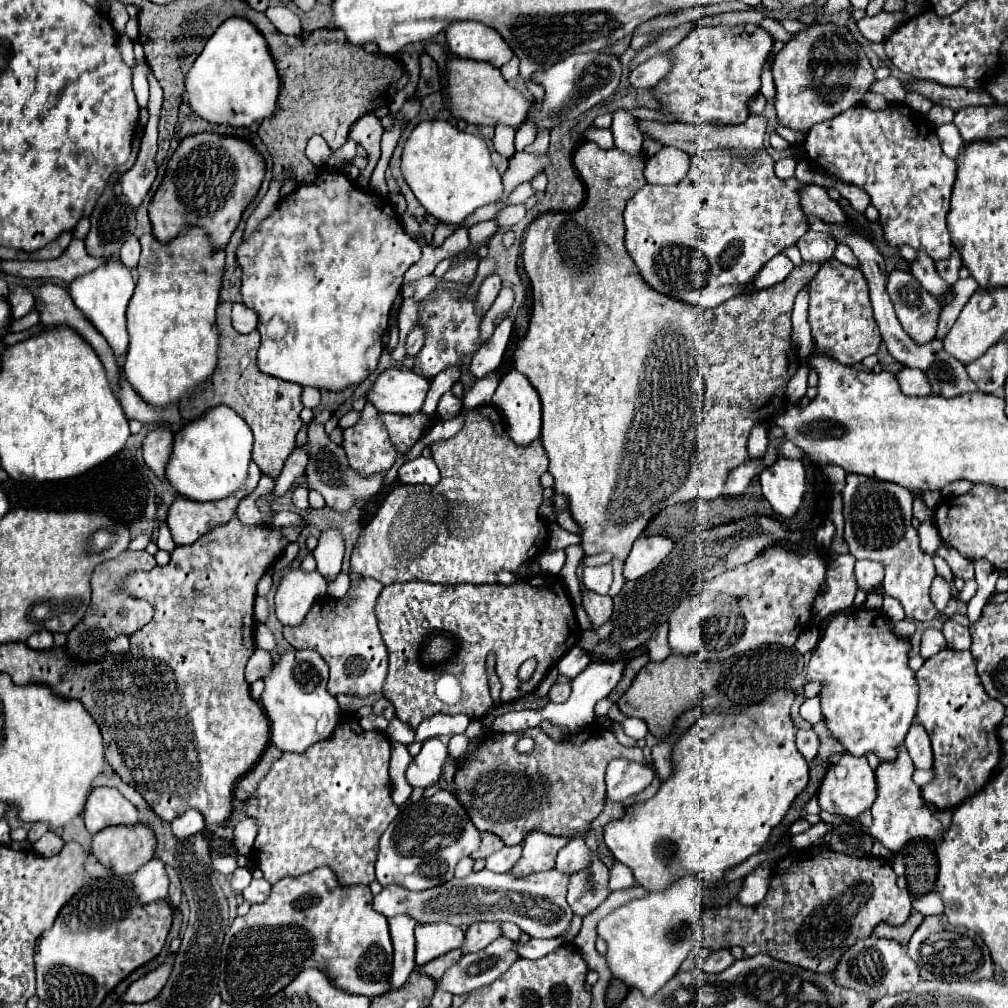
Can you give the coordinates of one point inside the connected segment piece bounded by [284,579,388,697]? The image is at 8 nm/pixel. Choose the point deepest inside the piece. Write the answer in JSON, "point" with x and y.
{"point":[348,639]}

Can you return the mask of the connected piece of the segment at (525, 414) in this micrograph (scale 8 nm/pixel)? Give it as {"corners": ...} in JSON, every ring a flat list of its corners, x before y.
{"corners":[[510,371,500,381,492,405,500,411,506,435,516,445,526,447,540,437,540,397,522,373]]}

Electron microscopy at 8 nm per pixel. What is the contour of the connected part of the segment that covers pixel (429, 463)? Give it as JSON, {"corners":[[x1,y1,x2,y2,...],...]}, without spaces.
{"corners":[[416,457,408,463,404,463,398,471,400,483,424,483,424,485,436,485,440,481,440,471,438,465,434,463,432,457]]}

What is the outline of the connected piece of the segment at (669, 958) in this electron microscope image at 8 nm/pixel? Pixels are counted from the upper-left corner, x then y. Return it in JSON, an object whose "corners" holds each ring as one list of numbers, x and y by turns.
{"corners":[[684,877,676,881,668,891,664,893,648,893,642,899,634,899,618,909,614,909,610,915,598,921,598,935,608,943,606,961,612,977,626,983,630,989,638,989,644,993,644,997,656,995,672,975,680,969,682,961,688,957,688,953,698,945,702,939,702,929,698,923,698,916,703,907,703,888,696,877]]}

